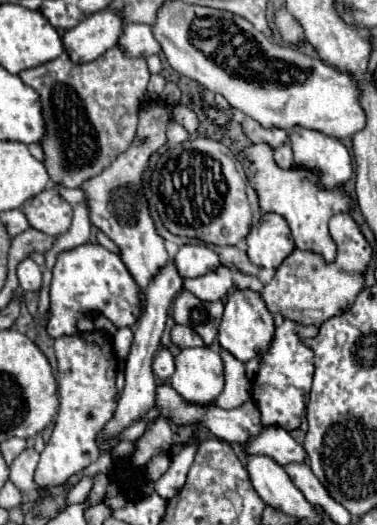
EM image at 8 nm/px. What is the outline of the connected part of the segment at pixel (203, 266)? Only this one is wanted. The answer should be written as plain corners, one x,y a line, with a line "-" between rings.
206,244
180,246
178,254
174,256
174,264
182,278
198,278
220,266
216,252

